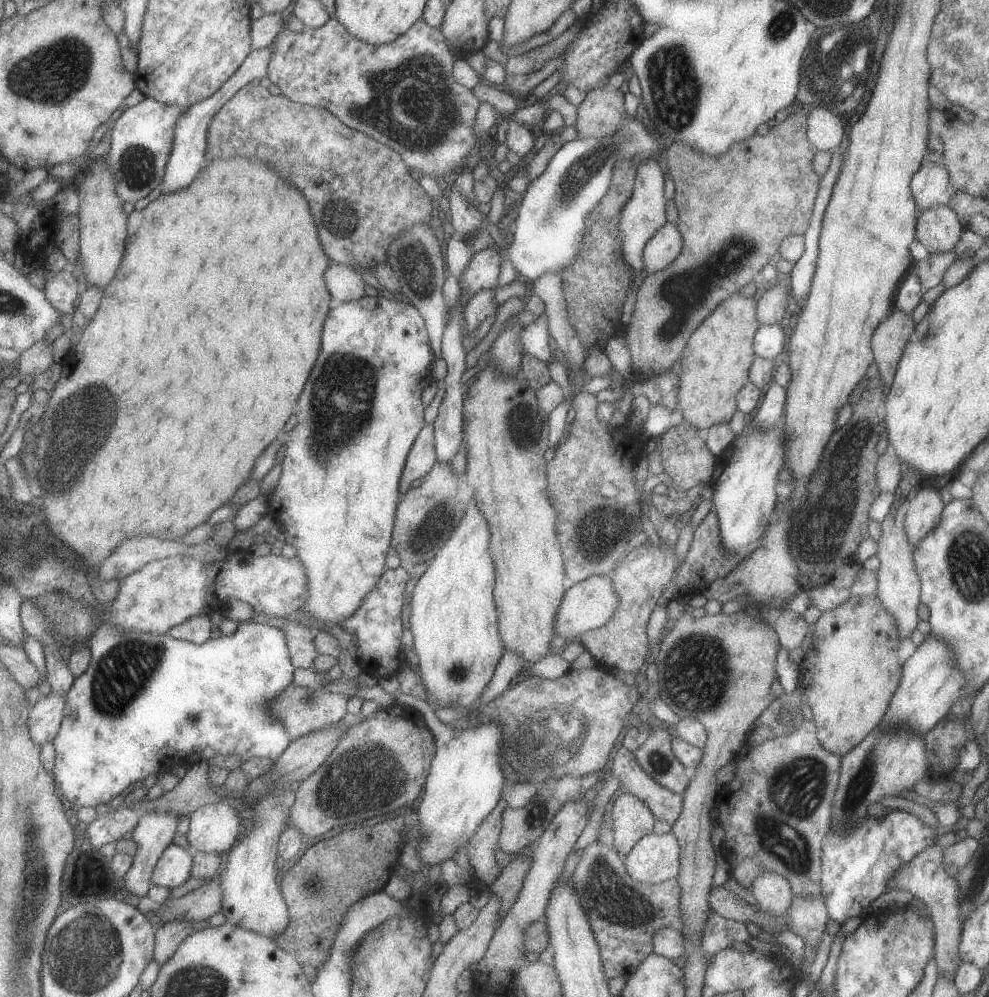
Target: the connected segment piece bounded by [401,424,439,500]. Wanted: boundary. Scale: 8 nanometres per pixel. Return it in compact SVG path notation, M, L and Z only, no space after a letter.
M429 424L422 431L409 456L401 488L402 500L413 489L416 478L420 480L428 476L438 462L437 428L435 424Z

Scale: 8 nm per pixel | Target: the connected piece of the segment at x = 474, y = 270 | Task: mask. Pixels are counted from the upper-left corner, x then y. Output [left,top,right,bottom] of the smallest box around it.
[460,249,504,296]

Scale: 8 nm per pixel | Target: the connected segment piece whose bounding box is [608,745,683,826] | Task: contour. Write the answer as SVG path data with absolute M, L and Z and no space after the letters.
M624 745L616 752L612 760L611 776L620 779L620 786L629 793L643 800L652 811L656 820L673 824L678 820L683 809L683 797L658 784L648 776L637 761L634 752Z

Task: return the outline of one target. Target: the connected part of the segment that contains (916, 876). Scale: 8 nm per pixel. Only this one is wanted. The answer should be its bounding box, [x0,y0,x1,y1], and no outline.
[888,845,963,981]

